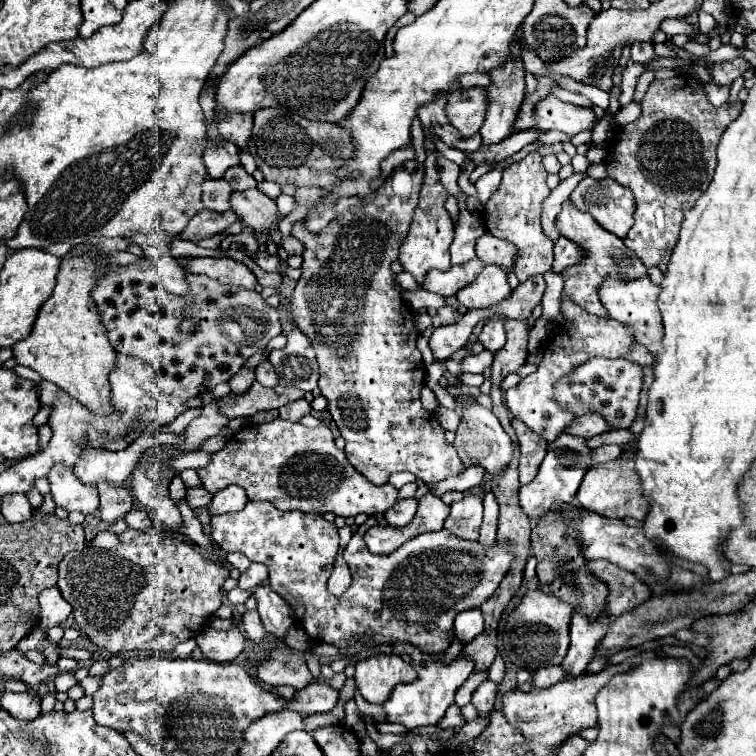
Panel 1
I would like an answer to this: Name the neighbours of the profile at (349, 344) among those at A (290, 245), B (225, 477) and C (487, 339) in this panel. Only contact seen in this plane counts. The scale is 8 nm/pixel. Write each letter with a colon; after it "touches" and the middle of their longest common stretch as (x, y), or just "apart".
A: touches (299, 241)
B: touches (361, 473)
C: apart

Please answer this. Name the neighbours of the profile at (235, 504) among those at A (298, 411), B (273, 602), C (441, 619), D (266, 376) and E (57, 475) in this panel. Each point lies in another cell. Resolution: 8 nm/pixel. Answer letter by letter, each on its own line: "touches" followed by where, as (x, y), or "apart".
A: apart
B: apart
C: touches (230, 511)
D: apart
E: apart

